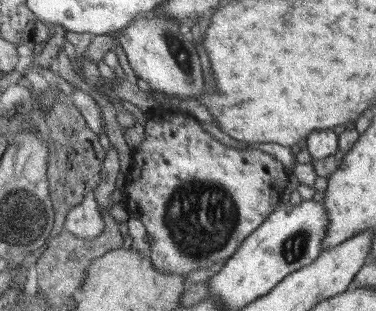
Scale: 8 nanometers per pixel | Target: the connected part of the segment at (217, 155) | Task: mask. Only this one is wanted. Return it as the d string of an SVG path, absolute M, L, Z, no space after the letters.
M164 114L164 117L152 117L148 123L146 123L146 137L142 142L140 151L136 151L134 156L134 167L128 175L129 179L125 185L126 191L126 209L128 210L129 217L136 217L144 224L147 234L152 237L151 241L151 258L152 263L155 264L155 269L162 272L174 273L177 275L185 275L190 273L190 271L198 270L208 270L212 266L220 263L220 261L227 261L228 258L232 257L232 254L241 246L240 243L245 241L255 231L259 229L261 225L272 213L278 208L278 203L280 201L280 195L284 193L286 185L288 185L288 175L284 171L284 163L272 157L268 152L262 153L262 150L258 149L236 149L228 147L222 144L220 141L216 140L210 133L206 133L200 123L196 123L194 119L192 120L192 127L190 127L190 117L182 117L178 121L178 115L168 115Z

